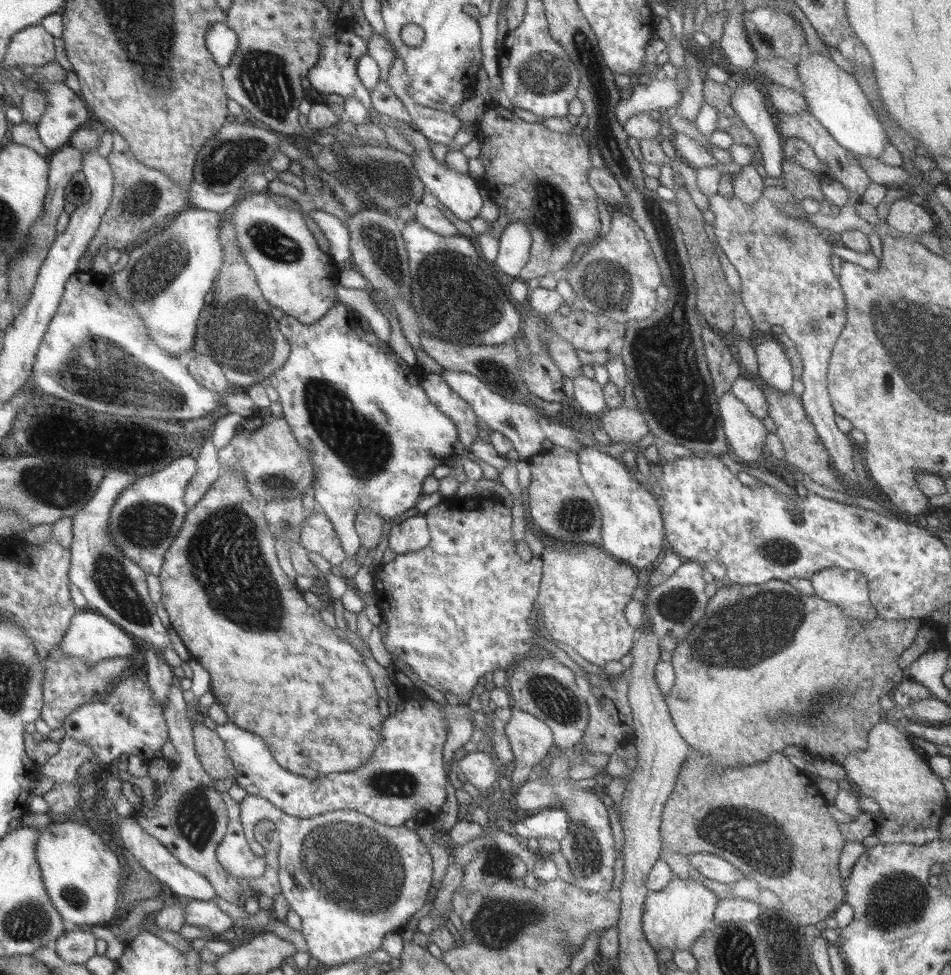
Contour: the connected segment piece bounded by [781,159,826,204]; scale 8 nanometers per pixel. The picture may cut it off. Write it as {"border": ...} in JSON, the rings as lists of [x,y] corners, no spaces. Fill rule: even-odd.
{"border":[[[783,159],[783,186],[790,194],[799,200],[800,204],[805,198],[812,198],[819,203],[826,197],[820,187],[820,177],[815,172],[805,169],[792,159]]]}

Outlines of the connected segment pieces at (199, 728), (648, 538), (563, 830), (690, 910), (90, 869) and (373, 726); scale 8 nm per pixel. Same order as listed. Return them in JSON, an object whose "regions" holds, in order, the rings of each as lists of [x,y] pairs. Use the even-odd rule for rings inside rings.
{"regions":[[[[201,718],[193,723],[193,739],[197,755],[213,780],[234,778],[234,782],[237,781],[240,774],[227,754],[224,741],[215,730],[206,727]]],[[[586,447],[577,454],[581,474],[599,504],[602,515],[601,543],[610,556],[624,561],[636,570],[653,565],[664,550],[664,525],[661,503],[646,484],[631,473],[622,462]]],[[[560,805],[548,807],[516,822],[514,828],[515,835],[522,838],[552,837],[560,841],[569,833],[569,814]]],[[[674,876],[662,891],[650,891],[647,895],[642,918],[644,937],[655,951],[657,948],[666,948],[672,953],[674,950],[690,951],[690,945],[713,927],[713,915],[718,904],[716,894],[703,878],[688,877],[684,880]]],[[[80,821],[50,823],[37,837],[37,861],[46,876],[46,892],[61,914],[62,920],[74,925],[99,925],[114,918],[122,888],[122,868],[118,856],[102,842],[102,838]]],[[[241,469],[224,470],[221,479],[206,493],[205,499],[188,510],[184,526],[174,537],[169,551],[165,553],[164,570],[159,575],[162,589],[161,602],[168,612],[172,628],[176,630],[186,645],[191,659],[199,662],[209,672],[211,678],[209,691],[224,707],[224,712],[230,721],[238,724],[240,728],[261,736],[272,750],[273,756],[286,769],[297,773],[298,776],[322,778],[332,775],[334,772],[352,772],[370,760],[377,744],[381,742],[381,726],[385,722],[385,717],[378,710],[378,694],[376,694],[372,676],[370,676],[366,664],[362,662],[362,656],[356,652],[356,647],[354,648],[350,642],[338,638],[332,627],[324,624],[324,620],[320,618],[320,611],[314,610],[312,606],[306,604],[302,592],[298,592],[296,586],[292,584],[292,579],[282,572],[278,558],[276,558],[276,550],[274,550],[275,538],[272,538],[268,522],[266,522],[262,510],[258,508],[258,502],[254,500],[248,484]]]]}

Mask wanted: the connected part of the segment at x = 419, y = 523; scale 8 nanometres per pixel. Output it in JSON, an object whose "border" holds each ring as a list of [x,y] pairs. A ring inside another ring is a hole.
{"border":[[[418,512],[393,523],[388,534],[388,547],[396,554],[418,552],[429,547],[431,540],[428,518]]]}

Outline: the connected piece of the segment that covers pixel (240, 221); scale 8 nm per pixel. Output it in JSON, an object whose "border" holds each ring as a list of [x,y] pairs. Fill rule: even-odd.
{"border":[[[252,192],[243,195],[232,207],[228,214],[228,220],[234,224],[237,232],[237,243],[241,245],[241,251],[246,260],[253,267],[257,275],[258,284],[265,295],[265,299],[272,306],[280,308],[284,314],[297,317],[302,324],[314,324],[318,322],[329,310],[341,302],[337,295],[336,266],[332,262],[333,257],[322,252],[316,244],[316,238],[312,236],[310,228],[306,226],[301,210],[280,206],[270,196],[270,192]]]}

